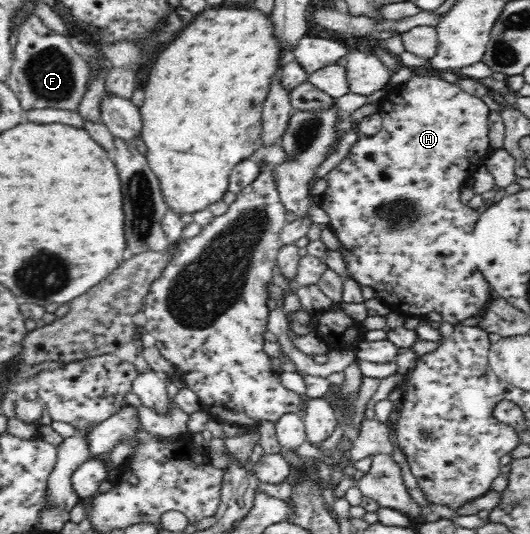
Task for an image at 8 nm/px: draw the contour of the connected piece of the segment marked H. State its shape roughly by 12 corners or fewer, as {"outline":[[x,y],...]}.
{"outline":[[436,75],[380,101],[320,207],[396,314],[478,316],[490,109]]}

